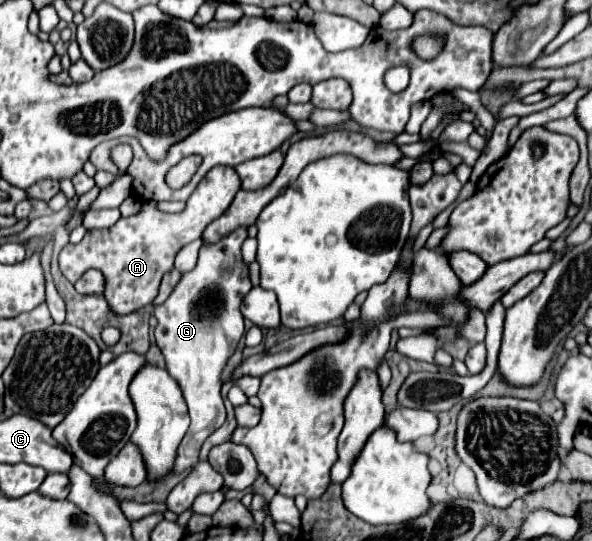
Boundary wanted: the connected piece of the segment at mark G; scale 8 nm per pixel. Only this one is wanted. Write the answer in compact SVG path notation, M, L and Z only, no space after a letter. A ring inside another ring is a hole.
M237 228L215 244L203 242L197 266L181 274L181 280L169 298L155 308L157 328L155 340L165 356L167 372L181 386L183 398L191 412L191 426L179 446L173 472L183 472L197 464L199 450L205 438L225 422L225 406L221 398L221 372L229 356L235 352L243 336L243 316L239 304L251 290L249 266L243 262L241 244L247 238L247 228Z

